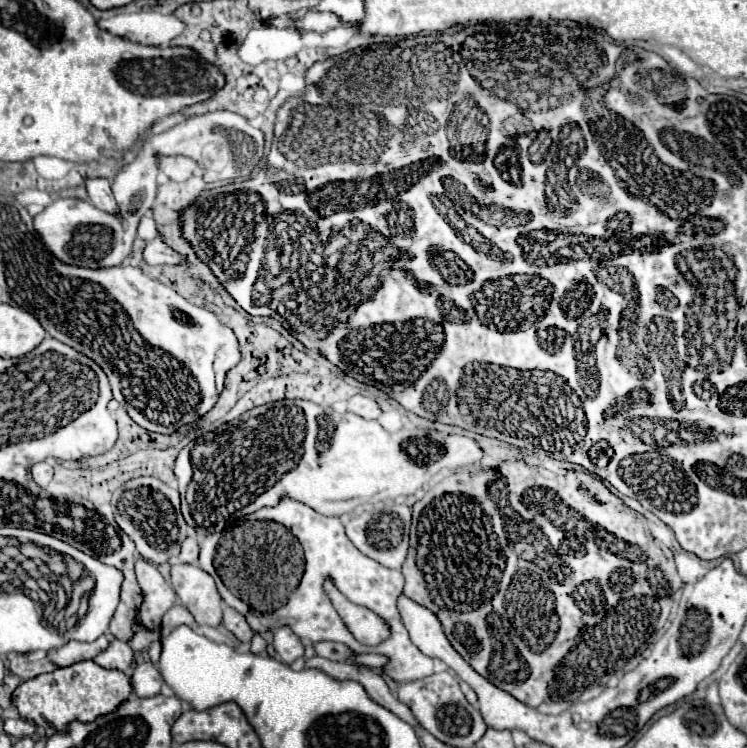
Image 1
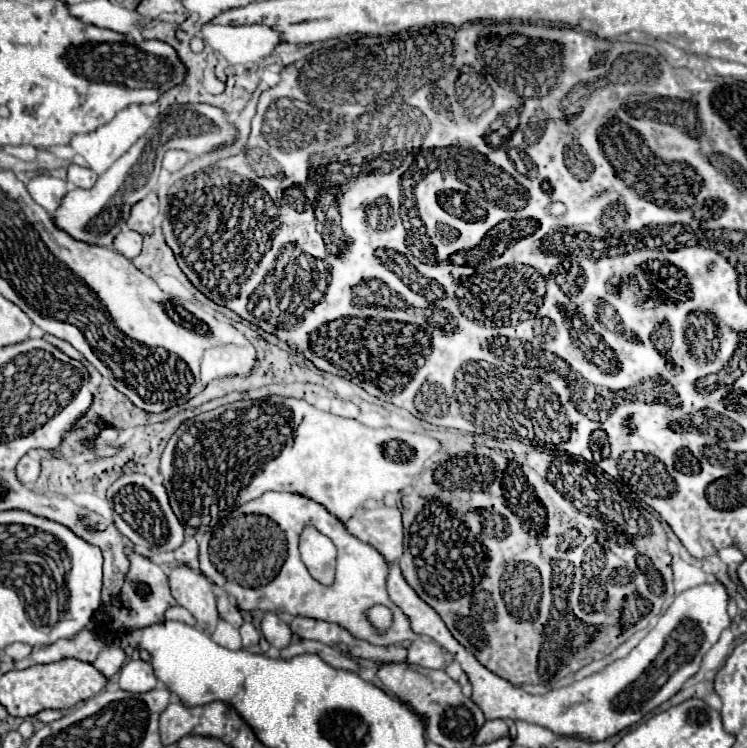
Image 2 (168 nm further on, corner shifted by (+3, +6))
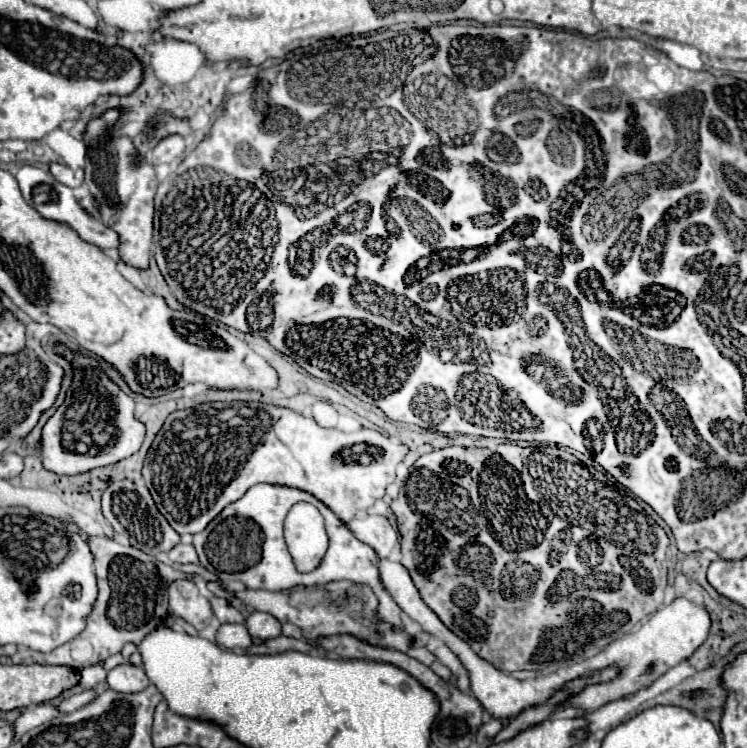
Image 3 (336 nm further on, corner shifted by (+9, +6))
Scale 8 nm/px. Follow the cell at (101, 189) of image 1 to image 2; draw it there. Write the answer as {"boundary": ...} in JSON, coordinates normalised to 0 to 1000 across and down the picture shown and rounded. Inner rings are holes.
{"boundary":[[[96,219],[91,225],[91,243],[99,246],[99,249],[107,249],[107,251],[123,251],[131,241],[131,233],[123,230],[120,225],[110,225],[110,222],[102,222]]]}

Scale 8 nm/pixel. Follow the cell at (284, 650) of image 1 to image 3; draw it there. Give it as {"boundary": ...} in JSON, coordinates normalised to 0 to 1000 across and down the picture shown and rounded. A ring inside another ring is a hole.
{"boundary":[[[337,818],[329,826],[329,840],[340,856],[361,856],[375,848],[375,832],[356,818]]]}

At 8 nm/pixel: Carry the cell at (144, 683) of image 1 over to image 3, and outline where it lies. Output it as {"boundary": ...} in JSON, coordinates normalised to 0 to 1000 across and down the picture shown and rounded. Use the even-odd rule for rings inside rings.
{"boundary":[[[161,888],[145,898],[145,917],[155,925],[175,928],[187,925],[201,914],[193,893],[177,888]]]}

